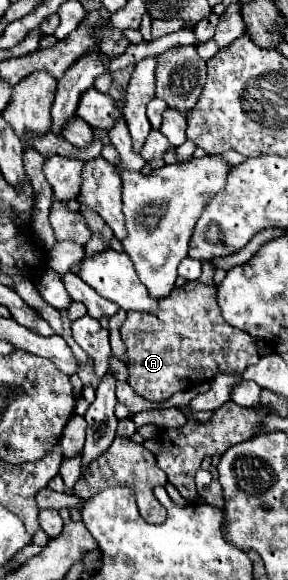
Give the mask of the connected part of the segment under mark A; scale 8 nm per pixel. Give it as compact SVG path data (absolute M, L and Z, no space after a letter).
M186 282L182 288L174 288L170 296L160 300L158 314L148 312L128 312L120 336L126 346L128 356L128 384L144 396L148 402L162 404L170 400L176 392L194 388L200 382L212 380L218 372L244 372L248 364L256 364L260 354L256 350L256 342L248 332L236 330L234 326L222 320L222 310L216 302L216 286L206 286L202 282Z

